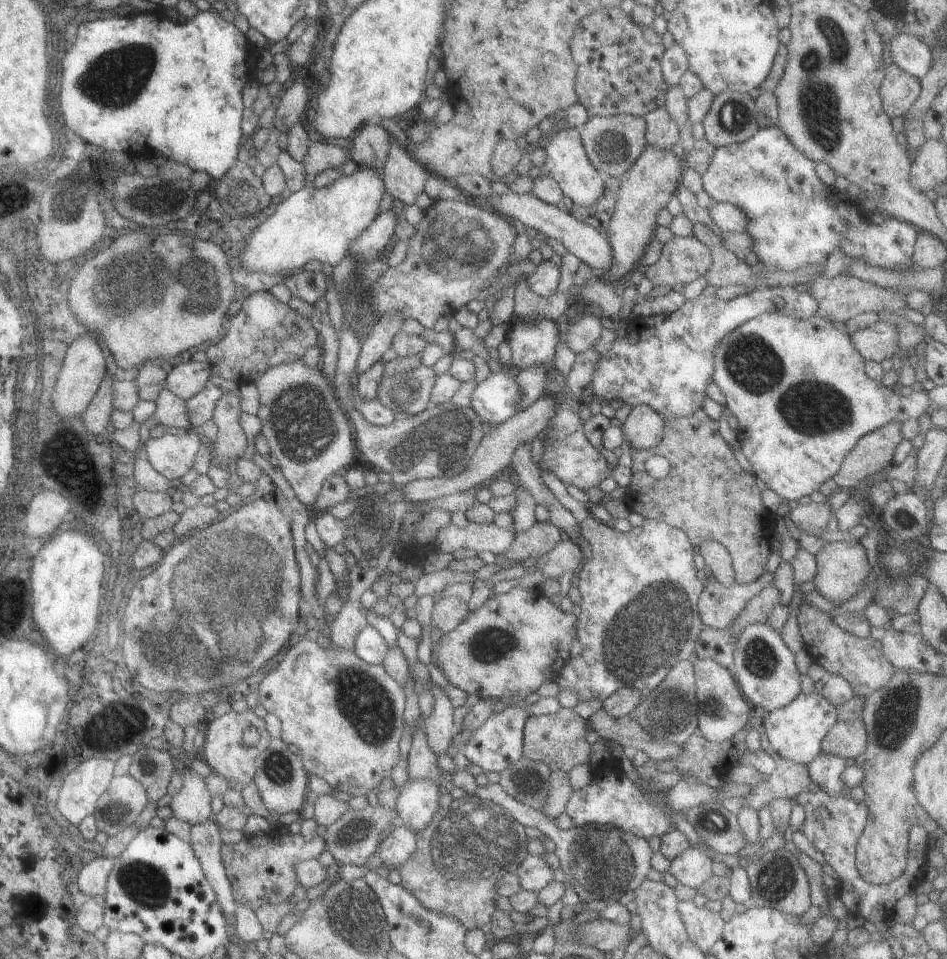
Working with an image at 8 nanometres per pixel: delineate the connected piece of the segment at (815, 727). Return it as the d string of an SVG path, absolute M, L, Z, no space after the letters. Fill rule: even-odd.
M814 691L809 694L800 692L788 705L770 710L767 718L755 725L762 734L764 746L772 755L806 765L820 753L822 738L836 722L836 707Z

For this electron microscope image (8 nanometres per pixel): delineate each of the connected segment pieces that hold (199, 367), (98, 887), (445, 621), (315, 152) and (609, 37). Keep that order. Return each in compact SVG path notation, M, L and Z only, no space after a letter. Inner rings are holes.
M189 359L169 370L163 381L164 388L183 400L199 392L209 384L209 362L198 362Z
M95 856L77 872L77 888L87 896L103 896L106 878L113 868L114 858Z
M441 597L432 606L430 624L441 634L453 630L468 613L467 603L455 597Z
M326 141L310 142L300 163L304 166L301 183L311 182L322 170L341 168L345 160L350 159L350 152L344 147L330 145Z
M619 7L602 8L586 14L577 23L568 45L576 66L574 91L579 104L589 115L608 117L622 114L642 117L663 106L667 88L660 71L660 56L664 53L664 46L661 44L661 36L655 34L651 26L642 27L635 24Z

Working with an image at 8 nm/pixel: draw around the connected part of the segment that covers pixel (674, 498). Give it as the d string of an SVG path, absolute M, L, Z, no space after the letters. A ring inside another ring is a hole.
M701 408L686 417L669 417L664 420L661 442L650 449L630 449L632 459L631 482L626 490L633 494L626 494L635 498L637 505L632 512L641 514L645 519L657 519L669 526L682 530L692 546L699 546L703 541L717 541L721 543L730 556L734 579L737 583L750 583L759 578L765 571L763 566L769 554L768 540L773 536L773 530L778 519L776 514L767 510L761 502L760 490L755 486L755 476L743 472L735 462L729 446L717 434L717 422L707 417ZM661 454L669 460L671 470L660 479L652 479L644 471L644 462L650 456Z

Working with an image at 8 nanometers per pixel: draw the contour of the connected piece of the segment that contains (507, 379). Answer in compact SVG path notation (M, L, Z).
M503 366L499 372L490 372L485 380L476 383L470 396L470 407L479 420L492 426L506 421L519 408L520 394L507 369Z

